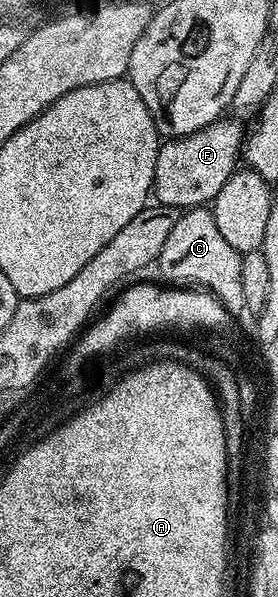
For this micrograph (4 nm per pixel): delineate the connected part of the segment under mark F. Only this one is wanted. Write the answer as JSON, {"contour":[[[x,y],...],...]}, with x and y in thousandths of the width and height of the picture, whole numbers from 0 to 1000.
{"contour":[[[849,199],[820,201],[773,203],[683,226],[626,229],[579,241],[547,308],[547,323],[572,342],[673,353],[745,345],[784,320],[799,320],[799,307],[856,281],[885,235],[885,216],[863,211],[874,208]]]}

